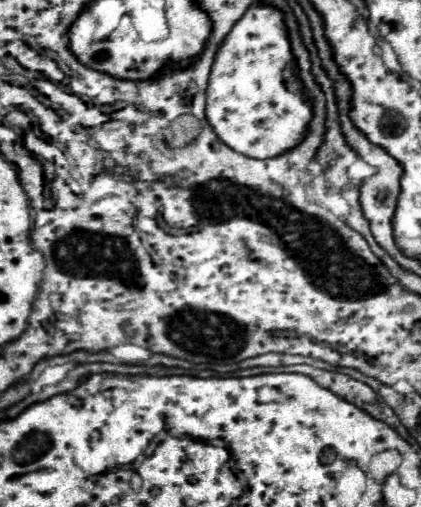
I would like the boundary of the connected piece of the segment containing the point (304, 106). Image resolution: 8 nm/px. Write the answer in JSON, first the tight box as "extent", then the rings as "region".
{"extent":[206,2,314,158],"region":[[[266,2],[252,4],[246,10],[244,18],[236,22],[236,26],[222,42],[210,72],[210,82],[206,92],[208,94],[206,118],[224,144],[250,158],[274,158],[302,144],[302,140],[308,134],[308,124],[314,112],[312,112],[312,100],[302,98],[302,88],[294,90],[286,86],[288,76],[294,74],[294,66],[296,66],[296,58],[290,48],[284,14]]]}

